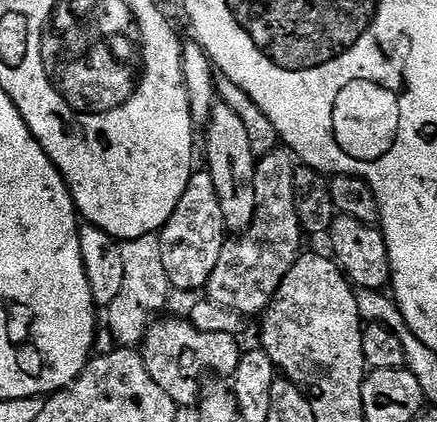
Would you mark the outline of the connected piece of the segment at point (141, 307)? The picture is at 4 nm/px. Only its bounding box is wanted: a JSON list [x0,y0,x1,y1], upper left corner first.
[103,234,171,347]

